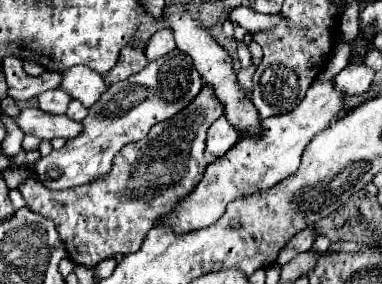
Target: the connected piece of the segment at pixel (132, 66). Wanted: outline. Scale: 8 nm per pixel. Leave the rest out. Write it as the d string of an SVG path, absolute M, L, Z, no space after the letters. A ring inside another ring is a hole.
M126 46L122 52L120 52L120 60L118 64L108 72L104 74L104 80L108 84L114 84L114 82L120 82L136 72L140 72L144 66L148 64L148 58L144 54L144 50L136 50L132 46Z

